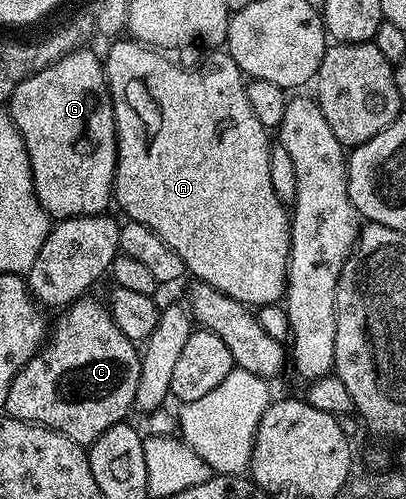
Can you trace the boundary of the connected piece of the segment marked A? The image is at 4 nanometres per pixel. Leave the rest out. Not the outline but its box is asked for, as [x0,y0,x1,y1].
[104,37,290,309]

